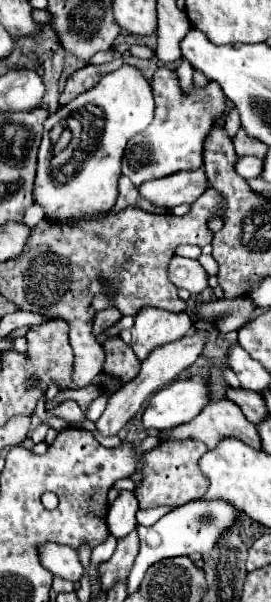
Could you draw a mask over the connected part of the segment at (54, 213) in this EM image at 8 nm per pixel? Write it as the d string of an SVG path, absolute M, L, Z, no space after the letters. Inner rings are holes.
M122 65L118 71L108 73L106 77L100 79L96 87L90 91L82 93L68 105L60 107L56 113L52 113L44 122L44 133L38 149L38 164L36 174L36 185L34 185L34 195L36 203L40 203L46 211L46 217L52 221L68 221L68 219L82 219L82 213L98 213L98 211L108 211L116 203L118 197L118 177L120 177L120 159L124 155L126 143L130 137L136 133L144 131L154 117L154 97L152 97L152 87L150 81L142 75L142 71L134 65ZM87 104L97 105L103 110L103 119L106 125L103 126L100 136L100 145L88 157L88 161L82 165L82 169L72 175L66 183L58 183L52 179L49 168L52 157L52 145L48 131L54 127L54 123L60 123L62 119L70 117L74 111L86 107Z

